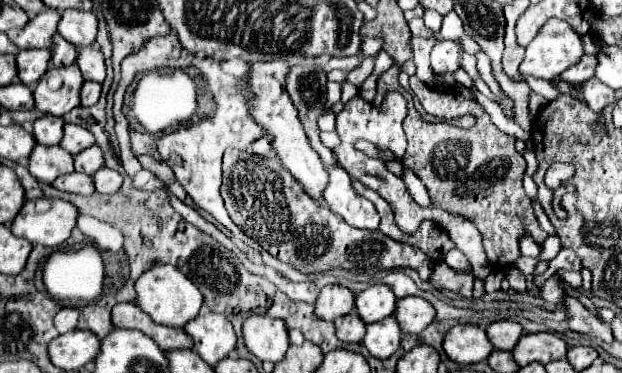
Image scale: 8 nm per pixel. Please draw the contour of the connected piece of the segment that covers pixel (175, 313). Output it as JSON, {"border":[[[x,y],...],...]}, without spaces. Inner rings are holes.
{"border":[[[155,264],[147,272],[143,272],[135,282],[135,292],[135,304],[157,324],[171,328],[183,328],[189,320],[193,320],[199,314],[199,308],[203,304],[203,296],[197,290],[197,286],[183,272],[169,264]]]}

